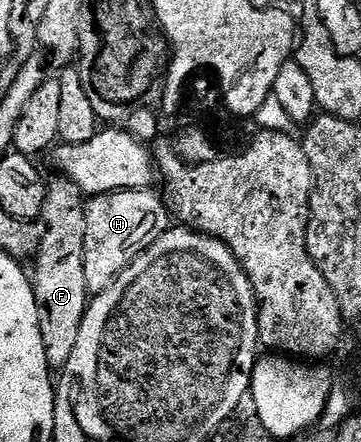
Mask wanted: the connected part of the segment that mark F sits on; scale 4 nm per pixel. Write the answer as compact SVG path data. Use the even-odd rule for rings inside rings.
M56 178L48 184L48 193L44 209L40 215L42 231L40 233L40 248L34 257L36 273L31 273L32 289L38 306L38 326L42 330L42 346L46 350L46 362L49 369L62 370L66 362L70 362L70 354L74 354L74 345L78 343L78 330L82 330L82 318L90 303L90 293L86 286L86 214L84 206L86 197L80 188L69 180Z

